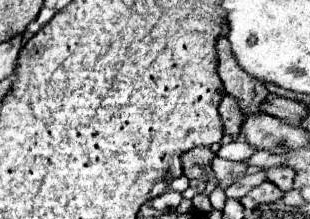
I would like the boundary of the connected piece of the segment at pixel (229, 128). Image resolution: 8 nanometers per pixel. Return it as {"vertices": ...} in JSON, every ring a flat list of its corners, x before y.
{"vertices":[[223,90,223,96,221,96,219,114,223,118,223,130,231,136,239,136,239,124,243,122,243,114,241,114,239,102,231,94,227,94,225,90]]}

